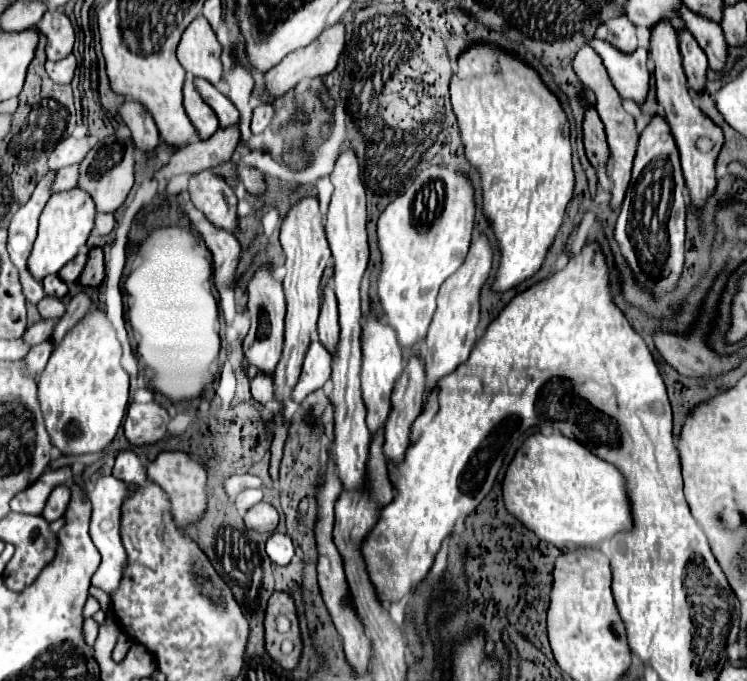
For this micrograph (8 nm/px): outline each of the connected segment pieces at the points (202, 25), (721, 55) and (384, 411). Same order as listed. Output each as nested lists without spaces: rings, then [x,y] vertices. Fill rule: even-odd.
[[[197,16],[183,32],[177,48],[177,58],[185,72],[191,72],[195,78],[217,84],[223,76],[221,44],[217,42],[215,32],[203,16]]]
[[[685,6],[681,8],[681,16],[687,24],[687,30],[695,36],[697,44],[707,54],[709,66],[715,72],[721,72],[727,64],[727,42],[725,42],[725,36],[723,36],[723,30],[719,28],[719,24],[709,22],[707,18],[691,12]]]
[[[369,312],[363,320],[363,332],[361,332],[361,390],[363,390],[363,402],[367,408],[367,428],[369,432],[377,432],[391,412],[391,392],[395,386],[395,380],[403,374],[403,354],[399,348],[399,342],[395,338],[395,330],[381,320],[379,316]]]

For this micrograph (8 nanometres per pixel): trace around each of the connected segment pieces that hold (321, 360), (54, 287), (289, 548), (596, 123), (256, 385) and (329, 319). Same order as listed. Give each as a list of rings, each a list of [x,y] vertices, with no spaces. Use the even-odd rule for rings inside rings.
[[[313,342],[307,350],[299,380],[295,384],[295,392],[291,392],[293,402],[299,404],[311,392],[323,388],[329,376],[331,376],[331,354],[319,342]]]
[[[47,276],[47,280],[43,280],[43,286],[47,294],[53,294],[57,298],[63,298],[67,294],[67,284],[59,276]]]
[[[271,534],[267,540],[267,554],[275,564],[287,566],[295,556],[295,544],[287,534]]]
[[[587,108],[585,112],[585,124],[583,124],[583,142],[585,142],[585,152],[589,162],[595,168],[605,168],[607,160],[609,160],[609,146],[605,140],[605,130],[603,130],[603,122],[597,116],[595,108]]]
[[[257,374],[251,380],[251,396],[259,404],[267,404],[269,400],[273,400],[273,380],[263,374]]]
[[[325,286],[323,290],[323,304],[317,328],[319,328],[319,342],[335,356],[335,344],[339,344],[339,312],[337,312],[337,298],[331,286]]]

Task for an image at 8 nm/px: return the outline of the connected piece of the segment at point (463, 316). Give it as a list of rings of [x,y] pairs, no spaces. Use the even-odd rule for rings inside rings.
[[[479,234],[477,240],[469,248],[465,264],[461,264],[461,268],[459,268],[459,272],[455,272],[455,276],[449,276],[449,280],[443,282],[443,286],[439,290],[439,298],[437,298],[437,310],[435,310],[433,322],[429,326],[429,334],[425,338],[425,346],[427,346],[427,352],[423,356],[425,374],[427,374],[427,392],[425,394],[429,394],[429,390],[443,376],[455,372],[457,366],[467,362],[467,356],[477,340],[475,328],[479,324],[479,314],[481,314],[479,298],[481,298],[481,288],[489,278],[491,266],[493,266],[491,240],[485,234]]]

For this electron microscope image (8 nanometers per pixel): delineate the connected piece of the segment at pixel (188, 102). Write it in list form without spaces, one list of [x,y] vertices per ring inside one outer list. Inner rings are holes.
[[[187,76],[183,96],[185,96],[183,104],[185,104],[187,116],[193,122],[193,126],[197,128],[199,138],[201,140],[211,138],[219,128],[219,120],[217,120],[217,114],[203,102],[199,92],[195,92],[195,78],[193,76]]]

